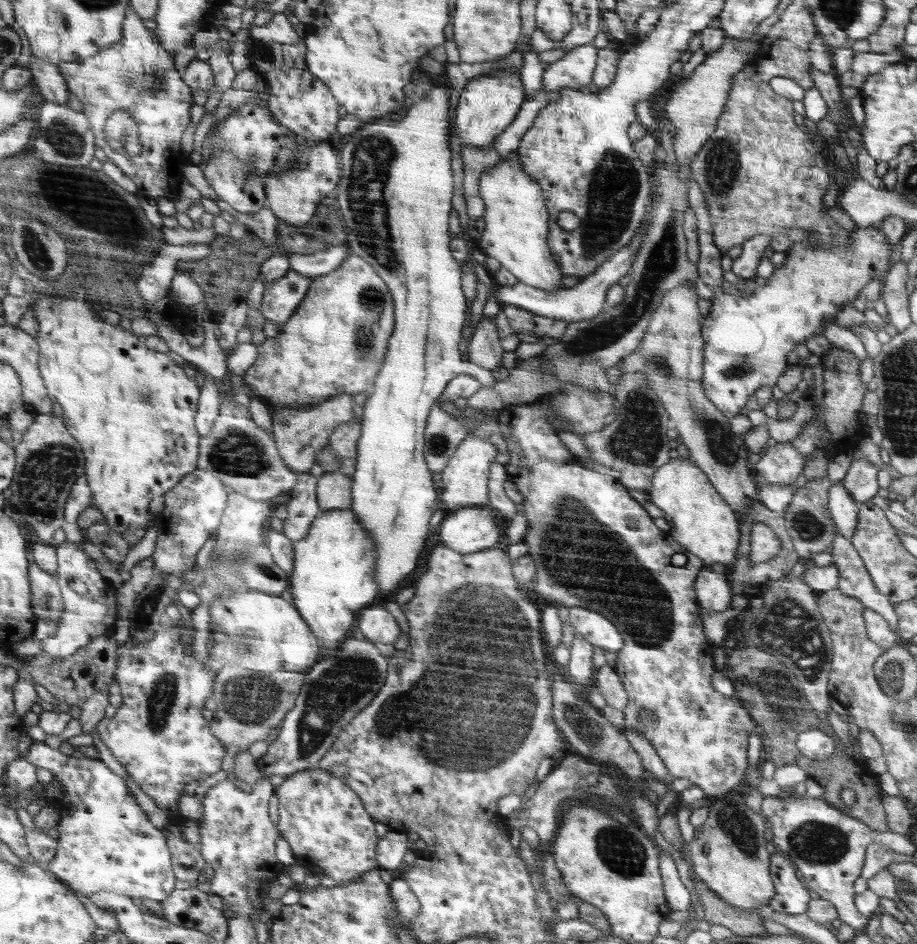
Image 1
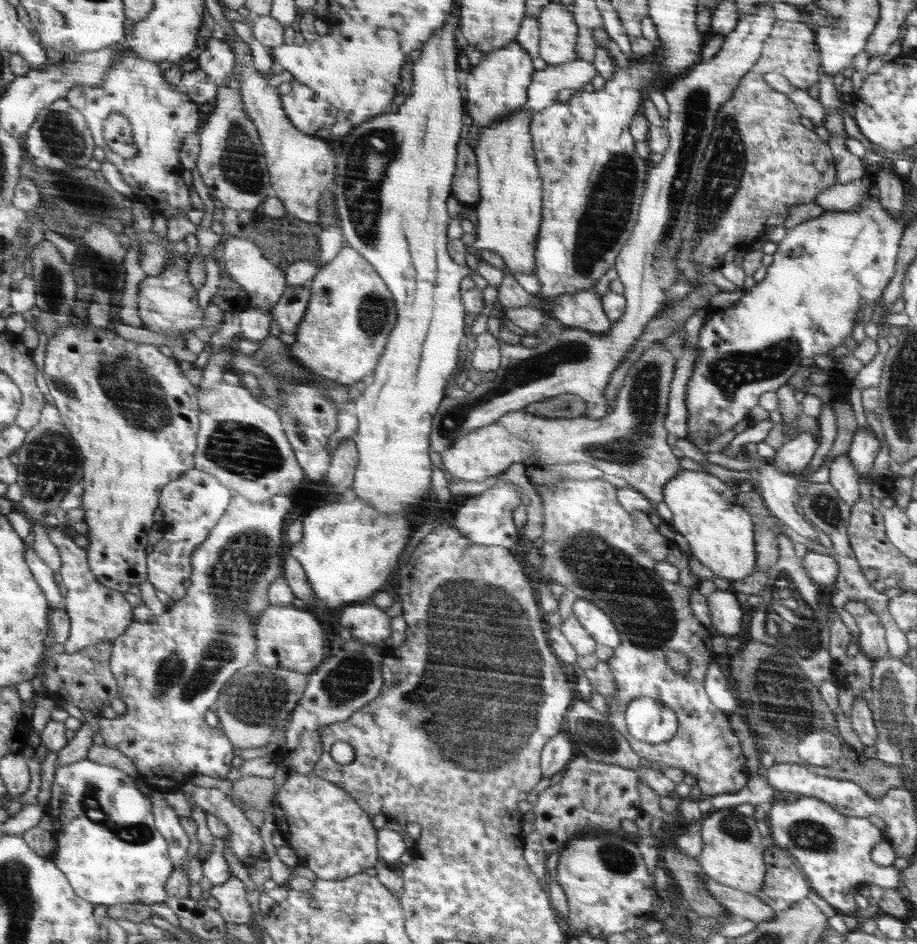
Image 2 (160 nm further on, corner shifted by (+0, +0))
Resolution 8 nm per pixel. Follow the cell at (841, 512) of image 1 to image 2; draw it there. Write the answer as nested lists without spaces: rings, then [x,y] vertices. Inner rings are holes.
[[[849,451],[835,456],[829,466],[829,484],[848,508],[852,508],[859,500],[859,480],[856,470],[849,457]]]

